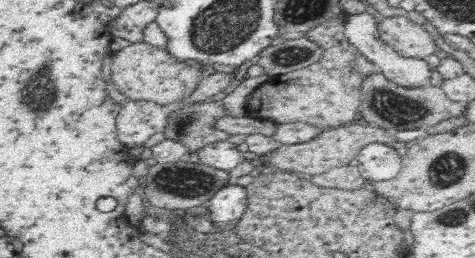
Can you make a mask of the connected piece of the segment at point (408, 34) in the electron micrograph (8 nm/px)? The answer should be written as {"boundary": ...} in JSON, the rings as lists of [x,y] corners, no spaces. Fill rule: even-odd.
{"boundary":[[[379,17],[377,30],[382,40],[402,57],[426,60],[436,50],[431,34],[407,17]]]}

